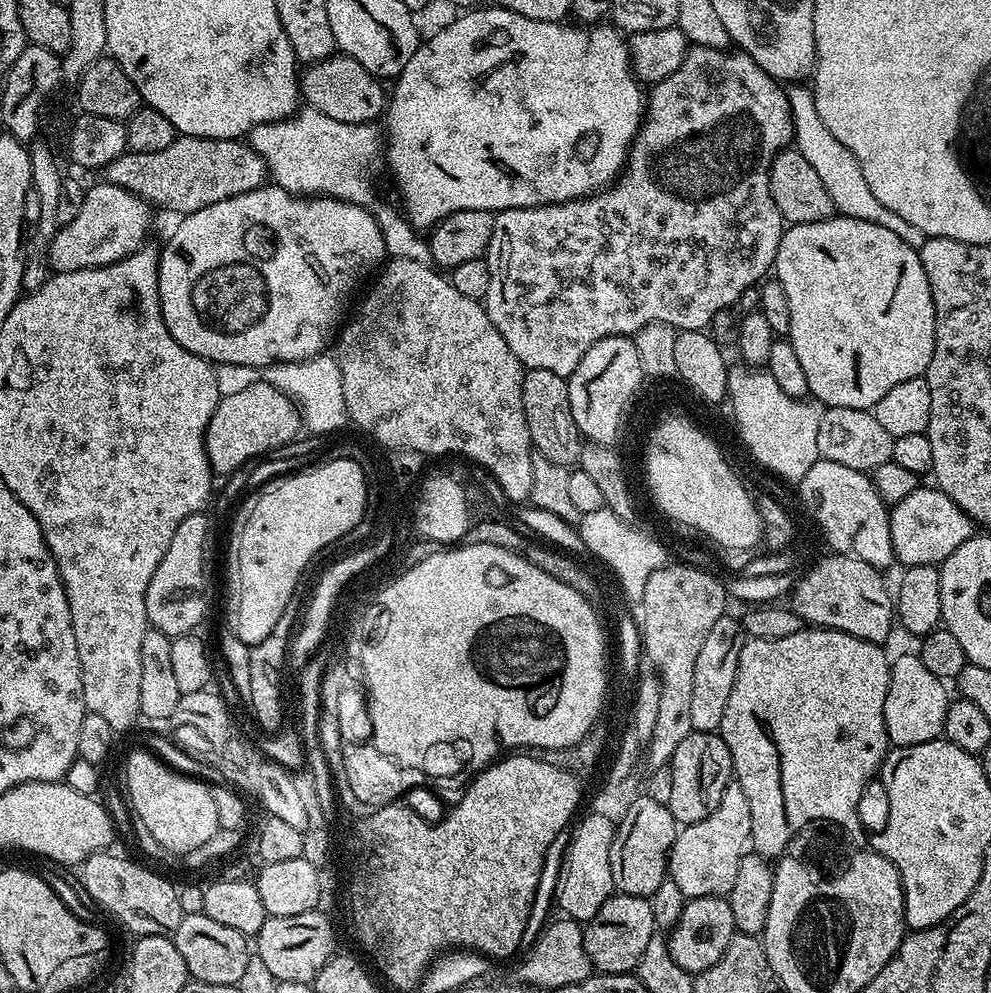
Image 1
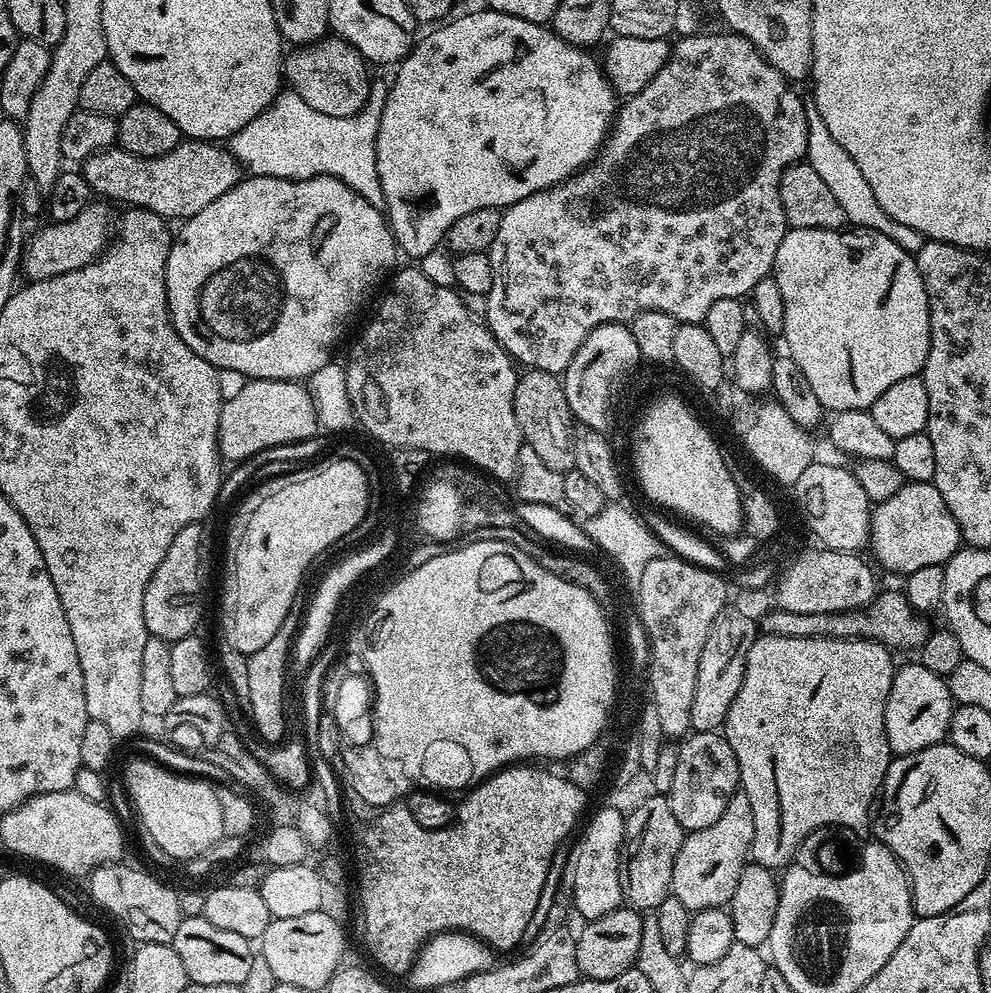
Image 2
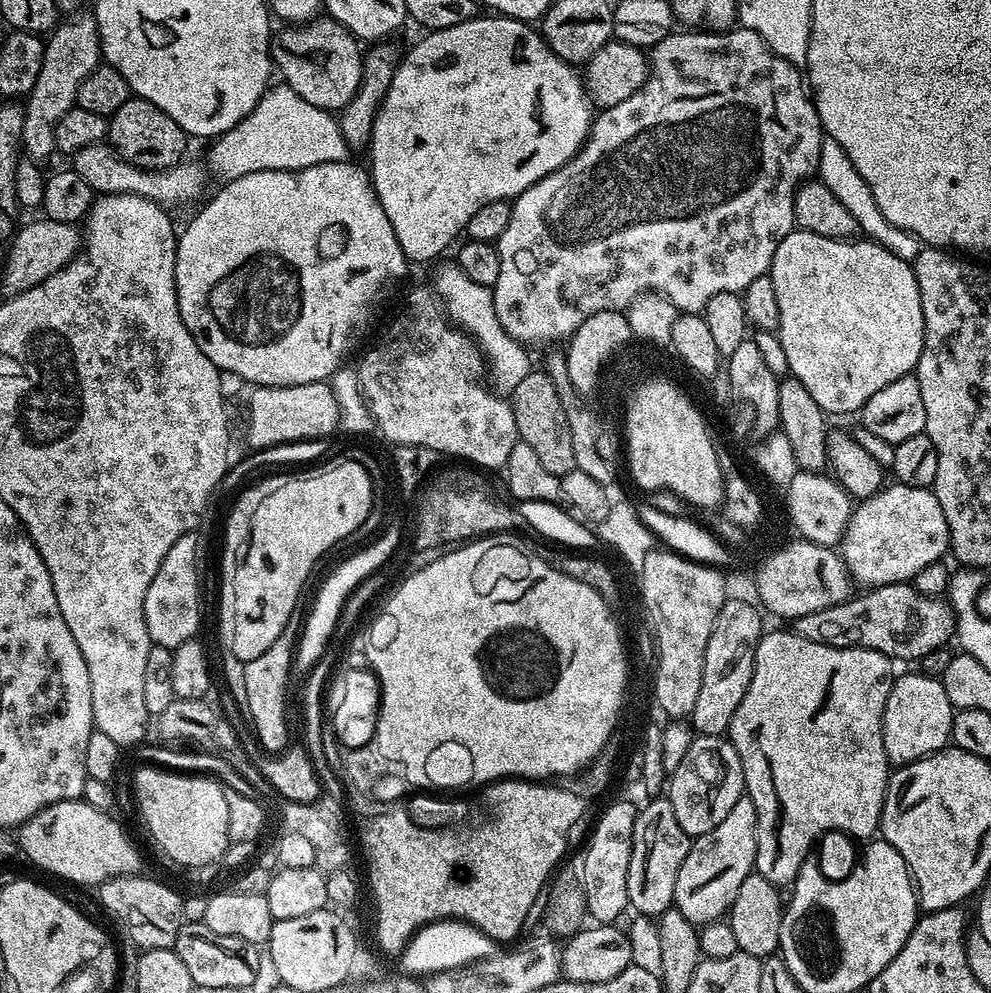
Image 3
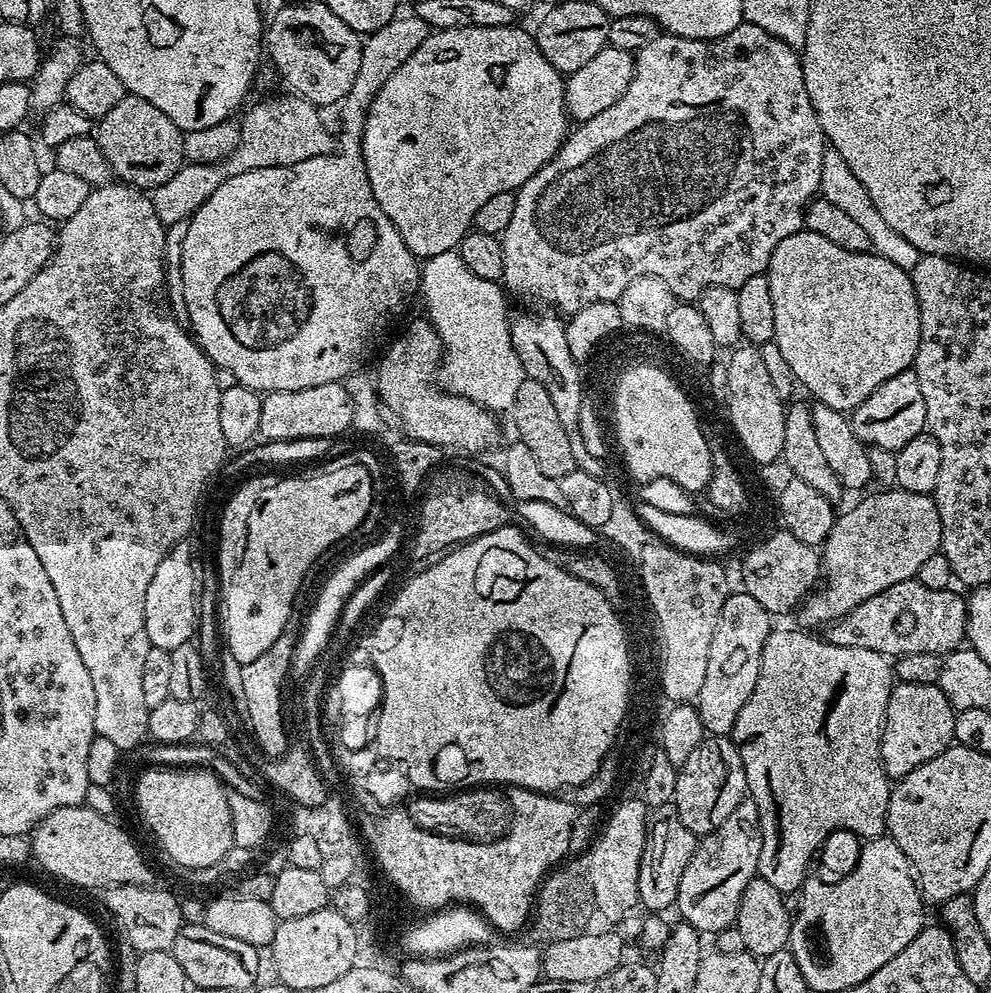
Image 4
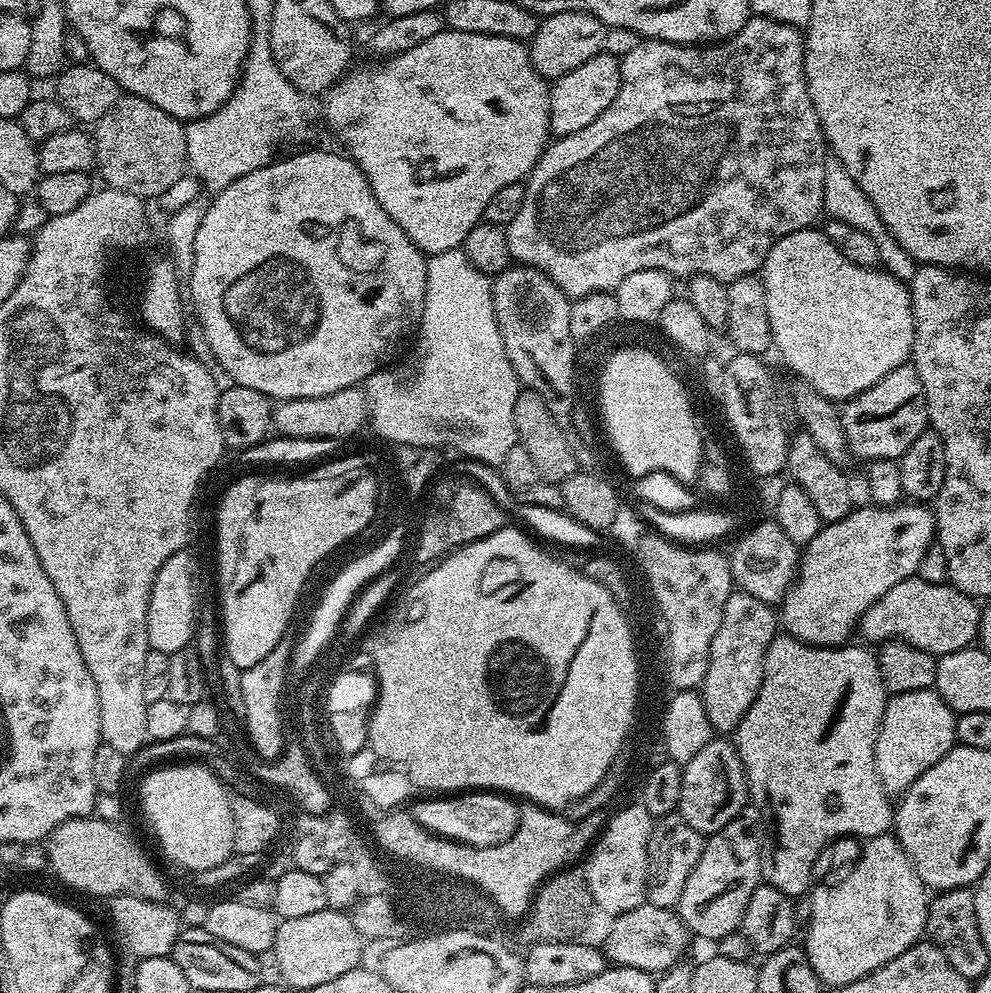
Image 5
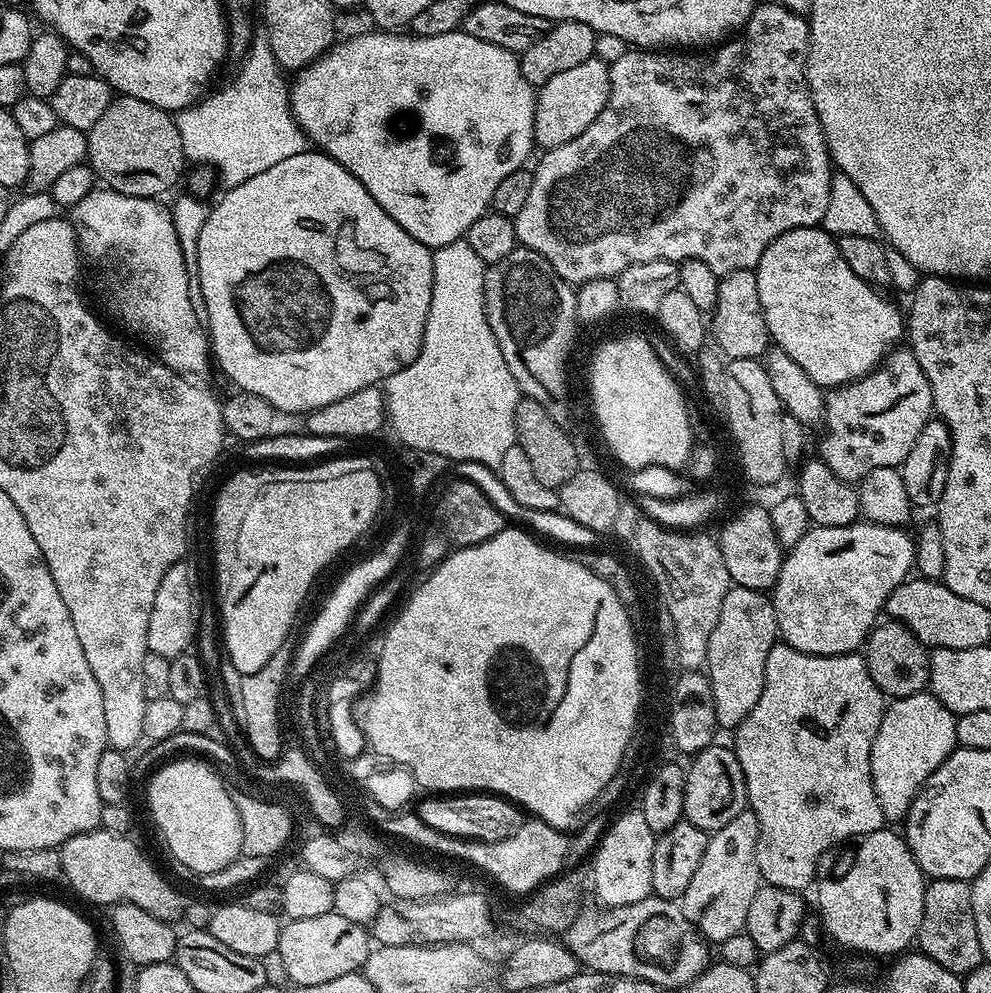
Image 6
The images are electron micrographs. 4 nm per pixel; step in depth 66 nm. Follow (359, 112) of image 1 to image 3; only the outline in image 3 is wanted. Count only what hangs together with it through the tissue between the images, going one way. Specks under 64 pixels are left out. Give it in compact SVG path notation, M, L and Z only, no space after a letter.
M317 18L303 26L281 29L275 33L270 47L275 71L284 75L283 83L311 106L323 108L331 114L339 113L360 89L364 65L361 41L331 18Z

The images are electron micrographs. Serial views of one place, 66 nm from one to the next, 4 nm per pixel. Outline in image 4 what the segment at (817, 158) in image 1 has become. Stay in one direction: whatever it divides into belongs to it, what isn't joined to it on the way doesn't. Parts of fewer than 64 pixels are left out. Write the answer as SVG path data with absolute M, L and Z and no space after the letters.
M831 150L825 151L822 158L822 182L819 195L826 202L840 207L865 234L870 234L871 251L875 252L877 256L894 262L894 266L902 266L902 270L906 270L909 274L914 270L914 266L918 266L918 258L922 255L918 246L906 242L906 238L902 238L902 234L898 234L898 230L893 230L886 223L886 218L882 218L882 214L878 214L874 202L870 202L870 194L866 194L866 186L862 186L862 182L858 182L858 178L854 178L854 170L850 170L850 166L846 166L842 154Z

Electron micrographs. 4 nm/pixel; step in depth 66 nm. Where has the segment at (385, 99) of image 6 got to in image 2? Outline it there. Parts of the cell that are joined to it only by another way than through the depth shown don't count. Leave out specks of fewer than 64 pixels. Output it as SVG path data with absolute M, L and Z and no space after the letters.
M491 10L484 12L468 12L457 18L453 24L441 23L433 27L429 36L421 35L413 43L412 51L400 61L395 69L396 77L391 77L389 96L385 109L381 114L381 126L377 136L377 170L378 180L382 182L386 219L392 227L396 238L396 247L408 256L428 256L436 247L445 243L450 226L462 218L462 214L470 214L470 210L479 208L506 209L514 202L522 202L522 198L530 198L530 194L553 188L563 180L569 180L581 168L592 163L597 152L604 147L609 131L618 111L618 97L612 89L608 77L599 59L591 55L591 51L575 48L566 42L551 27L526 22L526 18L514 18L510 14L502 14Z

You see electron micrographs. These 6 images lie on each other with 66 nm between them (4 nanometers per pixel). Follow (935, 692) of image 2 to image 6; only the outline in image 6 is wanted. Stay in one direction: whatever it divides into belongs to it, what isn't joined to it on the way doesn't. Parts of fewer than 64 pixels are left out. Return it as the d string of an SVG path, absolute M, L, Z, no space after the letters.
M925 690L901 700L892 700L885 707L874 746L870 750L874 794L878 794L885 821L900 822L907 817L921 788L957 747L956 716L946 710L946 706L942 706L942 702L938 702L931 691Z

